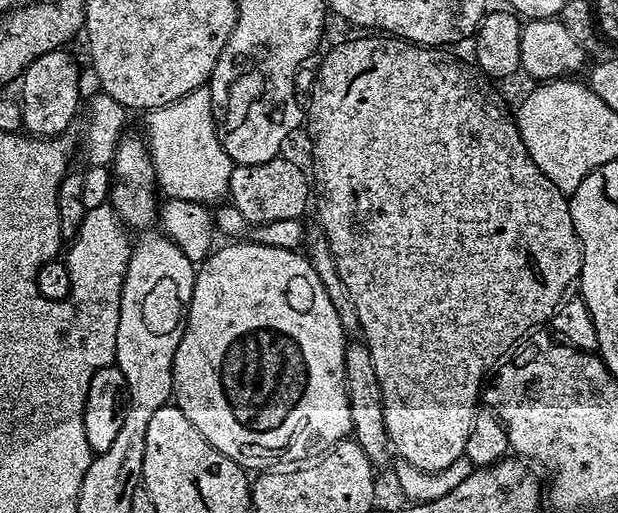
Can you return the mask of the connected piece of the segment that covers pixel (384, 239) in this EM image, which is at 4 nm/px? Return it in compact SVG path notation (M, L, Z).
M360 36L364 37L344 41L325 55L316 73L312 106L306 109L308 129L312 132L312 157L316 160L314 189L320 192L318 225L330 243L338 275L342 275L342 283L346 283L352 313L360 320L360 329L364 332L362 341L368 346L374 372L381 385L386 431L395 456L397 453L400 461L408 461L427 473L442 471L442 467L450 467L454 459L464 456L466 439L470 439L470 427L475 423L478 412L476 401L478 405L486 378L521 337L543 326L559 310L569 292L568 284L579 278L580 241L576 238L574 223L570 219L568 197L561 189L554 187L546 175L542 175L538 163L530 159L526 143L522 143L522 135L509 106L500 109L496 93L492 93L492 89L488 89L488 85L484 85L484 81L480 81L472 69L464 69L464 65L452 53L439 64L437 53L408 49L408 44L398 37Z

